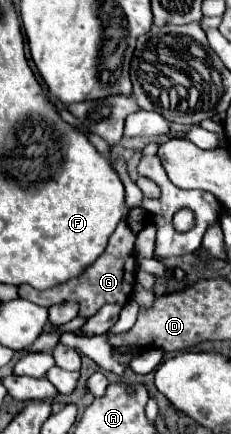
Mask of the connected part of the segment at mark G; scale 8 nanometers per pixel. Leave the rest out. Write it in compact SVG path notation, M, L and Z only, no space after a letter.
M118 225L114 235L110 237L108 247L102 253L102 257L98 257L98 261L94 261L94 265L84 269L78 277L74 277L62 285L54 285L52 289L46 289L46 291L36 291L30 285L20 285L18 287L20 297L28 299L36 305L42 305L42 307L50 307L50 305L64 303L64 301L76 301L76 303L80 303L80 315L82 317L92 317L106 303L124 305L130 297L130 291L134 289L134 283L136 283L136 277L134 277L134 269L136 269L134 241L136 241L136 235L130 231L130 227Z

